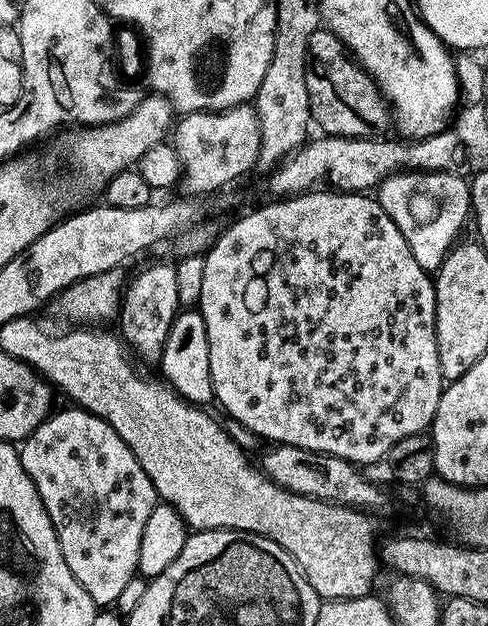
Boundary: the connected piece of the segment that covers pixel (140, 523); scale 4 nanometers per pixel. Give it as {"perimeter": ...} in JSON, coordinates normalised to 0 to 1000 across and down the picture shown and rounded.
{"perimeter":[[[143,652],[123,660],[121,655],[107,658],[84,674],[45,706],[39,732],[43,746],[51,746],[59,765],[68,765],[76,778],[76,791],[84,791],[84,804],[92,804],[125,887],[133,887],[150,925],[182,944],[182,957],[191,957],[197,968],[227,970],[242,962],[264,925],[285,915],[281,887],[289,880],[289,848],[297,848],[297,835],[322,804],[322,789],[305,759],[297,759],[289,740],[281,740],[281,727],[264,720],[256,701],[248,701],[215,669],[180,660],[176,653]]]}

